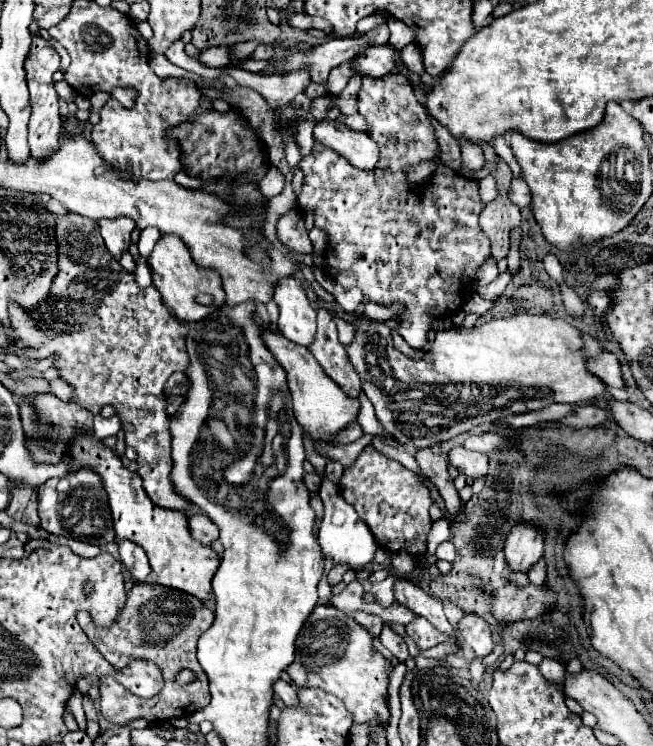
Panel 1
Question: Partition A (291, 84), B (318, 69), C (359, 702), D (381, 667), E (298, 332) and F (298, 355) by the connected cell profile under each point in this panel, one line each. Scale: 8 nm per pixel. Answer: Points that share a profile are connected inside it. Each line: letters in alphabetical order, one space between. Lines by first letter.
A
B
C D
E
F

